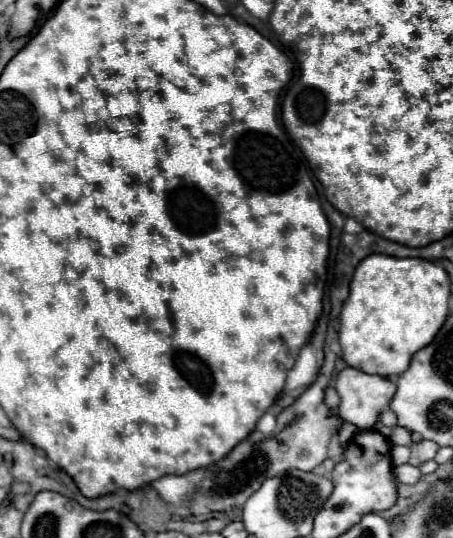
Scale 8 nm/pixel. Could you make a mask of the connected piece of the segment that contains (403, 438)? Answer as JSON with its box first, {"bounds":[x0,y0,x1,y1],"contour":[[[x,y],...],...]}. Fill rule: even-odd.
{"bounds":[390,427,413,447],"contour":[[[393,427],[390,440],[393,442],[393,444],[402,445],[405,447],[411,447],[411,445],[413,445],[411,432],[404,427]]]}

